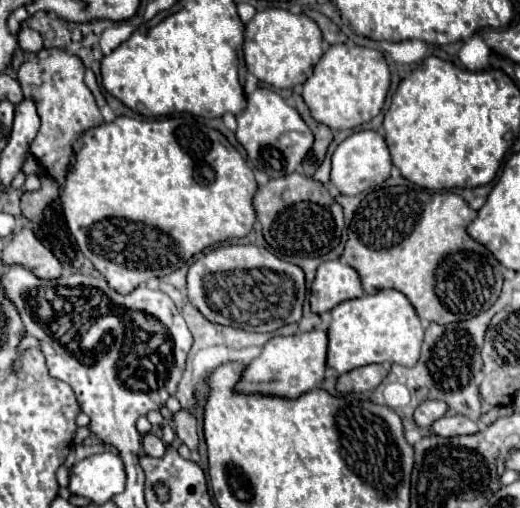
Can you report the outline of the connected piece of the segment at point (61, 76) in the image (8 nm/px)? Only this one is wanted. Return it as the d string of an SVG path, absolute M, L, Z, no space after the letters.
M60 48L40 50L32 60L20 66L18 82L24 96L34 98L38 116L42 120L30 152L34 154L42 170L50 174L58 184L62 184L72 158L72 140L88 128L100 126L104 122L92 92L84 84L84 64L78 56L68 56Z

